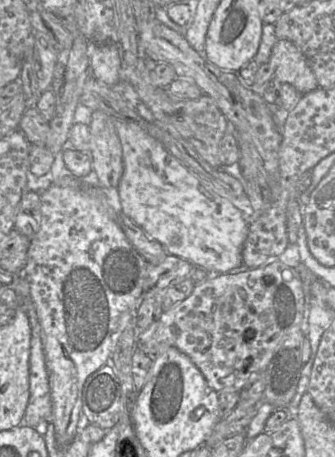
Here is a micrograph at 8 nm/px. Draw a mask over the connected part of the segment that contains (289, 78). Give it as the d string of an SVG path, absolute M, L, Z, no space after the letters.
M277 40L269 58L274 78L281 84L289 83L302 95L318 87L316 77L305 56L289 40Z

